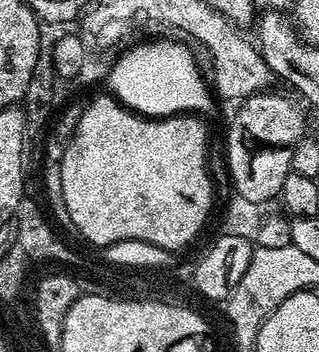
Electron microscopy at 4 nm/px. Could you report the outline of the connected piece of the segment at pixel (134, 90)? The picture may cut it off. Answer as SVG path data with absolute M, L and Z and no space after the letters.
M156 38L138 42L114 61L106 77L109 93L137 115L149 118L181 114L207 116L212 113L217 99L202 78L199 63L190 48L172 39Z

